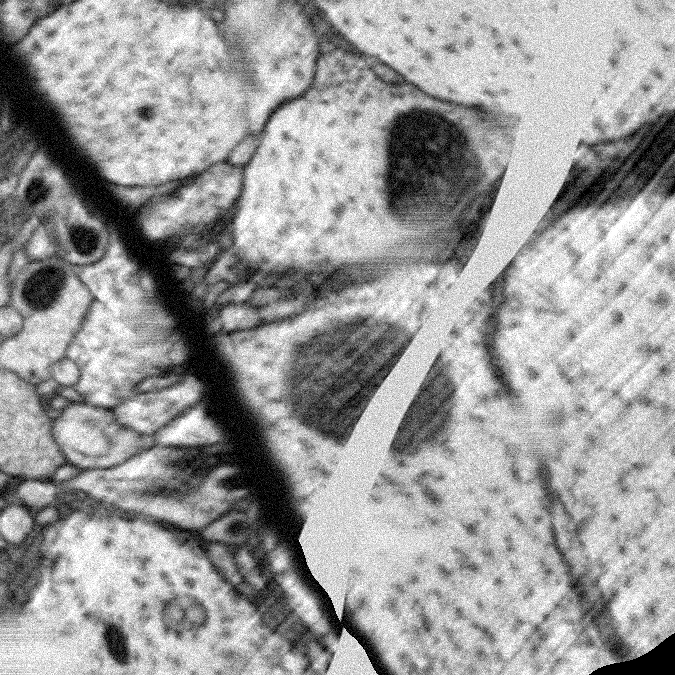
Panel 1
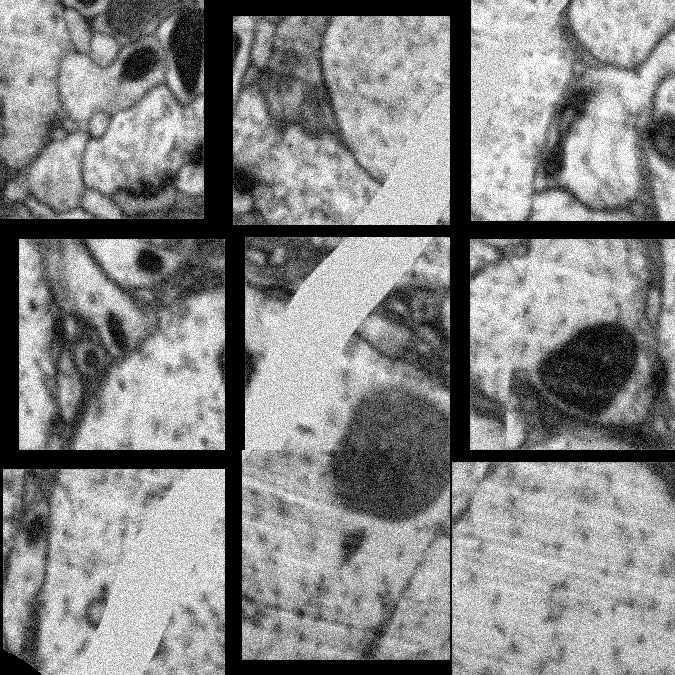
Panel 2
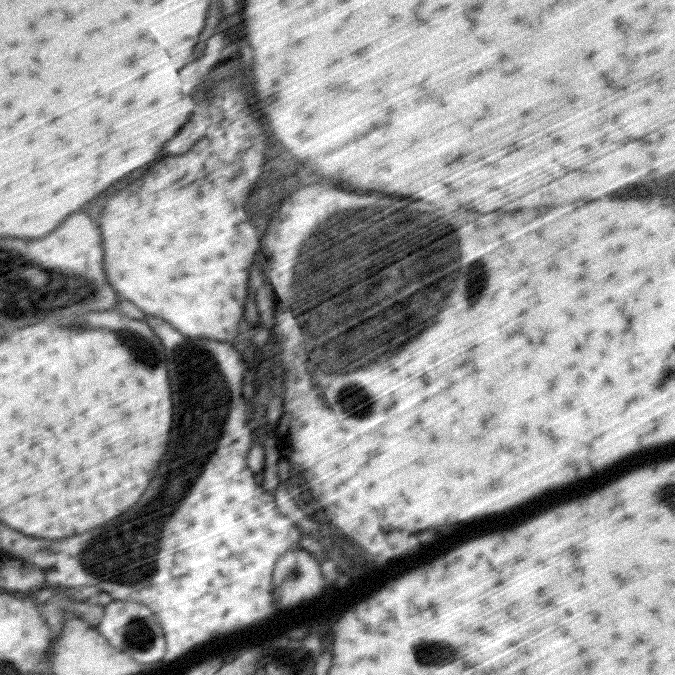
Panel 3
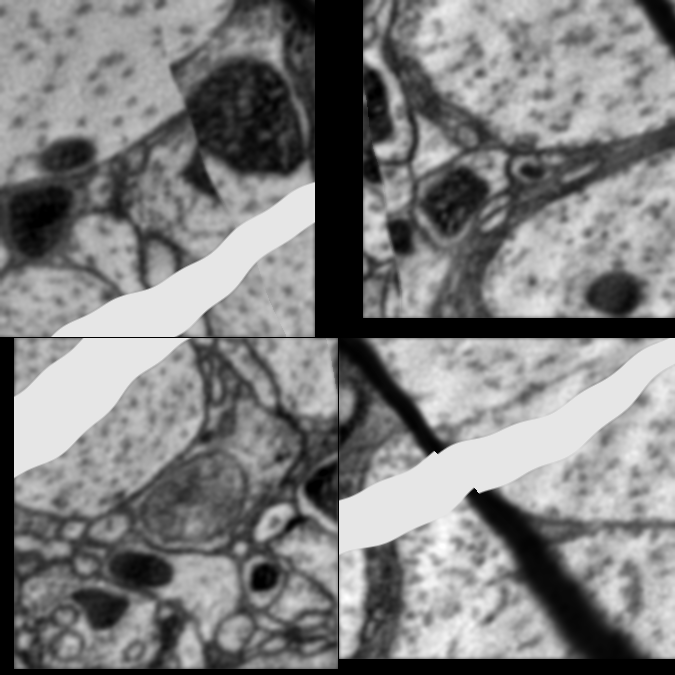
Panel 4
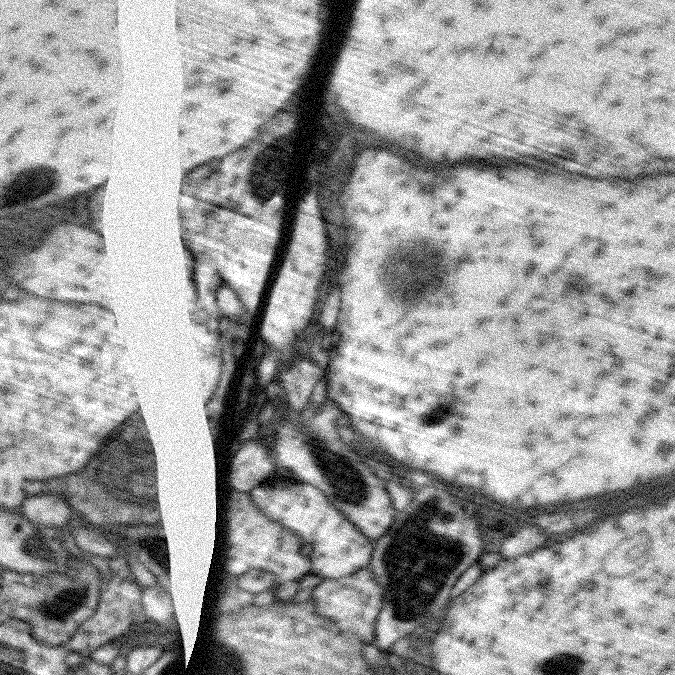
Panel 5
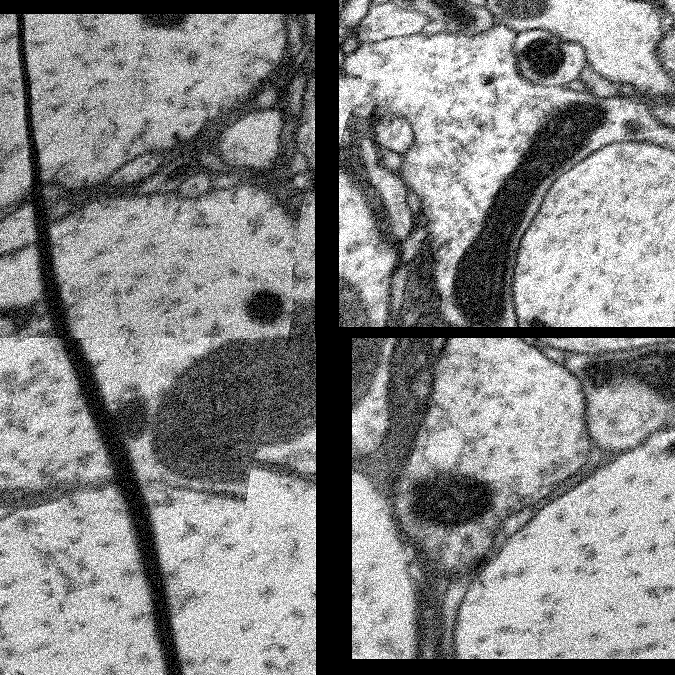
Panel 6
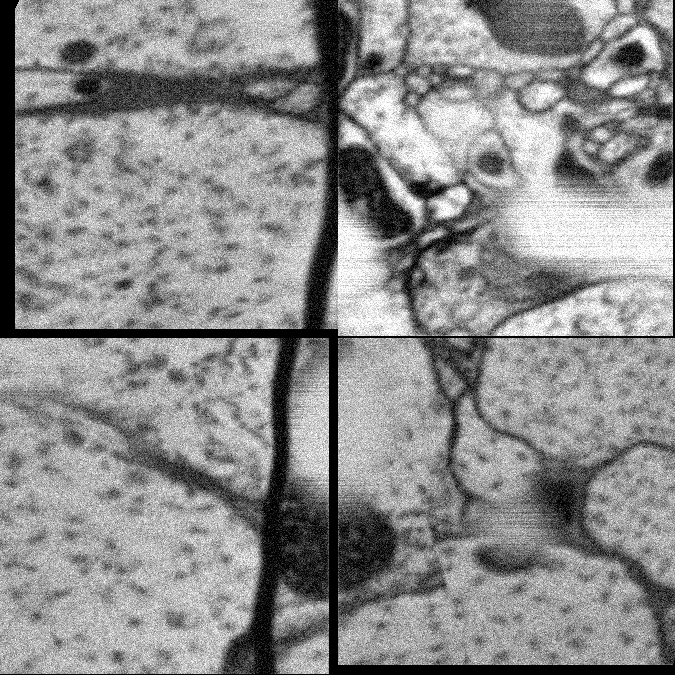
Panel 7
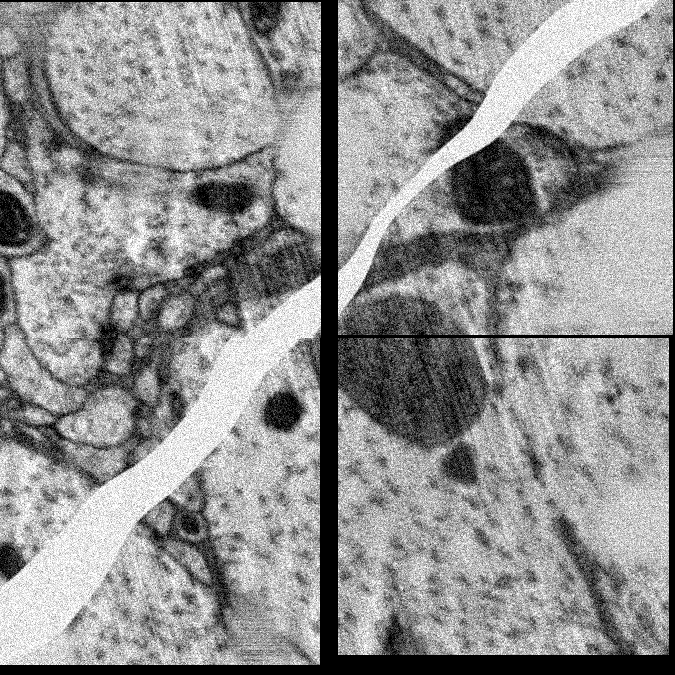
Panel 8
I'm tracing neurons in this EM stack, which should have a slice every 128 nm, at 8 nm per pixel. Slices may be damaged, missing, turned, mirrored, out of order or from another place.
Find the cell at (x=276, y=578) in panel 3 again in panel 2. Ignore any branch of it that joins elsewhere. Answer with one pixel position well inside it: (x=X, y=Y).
(x=195, y=180)

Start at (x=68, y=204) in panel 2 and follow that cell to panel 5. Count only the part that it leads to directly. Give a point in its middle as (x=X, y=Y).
(x=352, y=603)

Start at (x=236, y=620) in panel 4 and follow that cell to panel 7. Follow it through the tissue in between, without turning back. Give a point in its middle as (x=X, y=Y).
(x=538, y=95)

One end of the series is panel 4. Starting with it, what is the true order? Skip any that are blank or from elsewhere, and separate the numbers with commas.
4, 7, 5, 1, 2, 8, 6, 3

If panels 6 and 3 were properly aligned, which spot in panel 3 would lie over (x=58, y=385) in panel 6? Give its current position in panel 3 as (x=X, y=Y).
(x=615, y=301)

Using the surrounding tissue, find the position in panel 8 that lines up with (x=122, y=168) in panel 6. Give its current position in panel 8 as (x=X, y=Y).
(x=195, y=570)

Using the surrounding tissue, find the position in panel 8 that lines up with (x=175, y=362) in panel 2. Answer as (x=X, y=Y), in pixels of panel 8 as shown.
(x=237, y=468)

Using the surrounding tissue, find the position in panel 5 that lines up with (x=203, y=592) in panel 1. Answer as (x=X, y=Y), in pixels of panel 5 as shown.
(x=540, y=568)

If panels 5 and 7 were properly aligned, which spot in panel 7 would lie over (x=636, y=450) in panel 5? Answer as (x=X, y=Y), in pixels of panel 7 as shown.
(x=189, y=140)

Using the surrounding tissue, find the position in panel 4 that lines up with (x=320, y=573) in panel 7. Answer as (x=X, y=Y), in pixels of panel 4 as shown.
(x=236, y=73)

